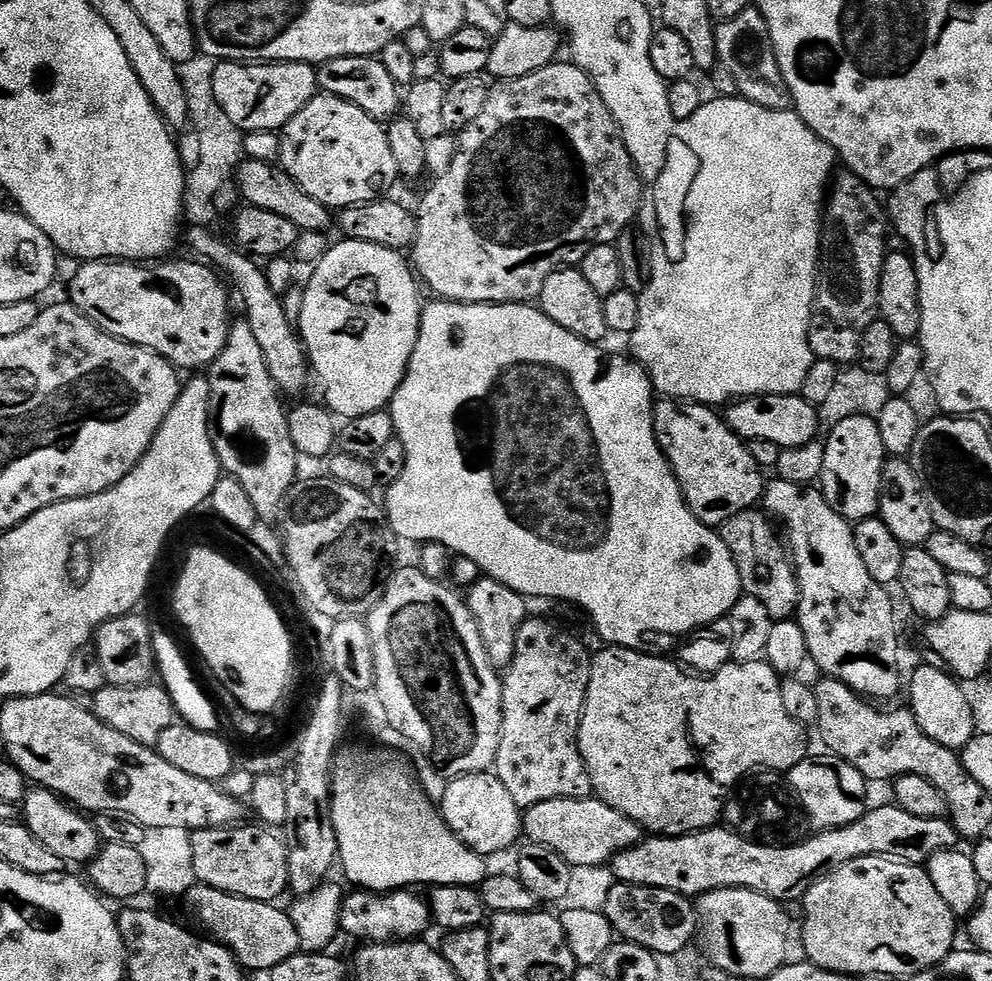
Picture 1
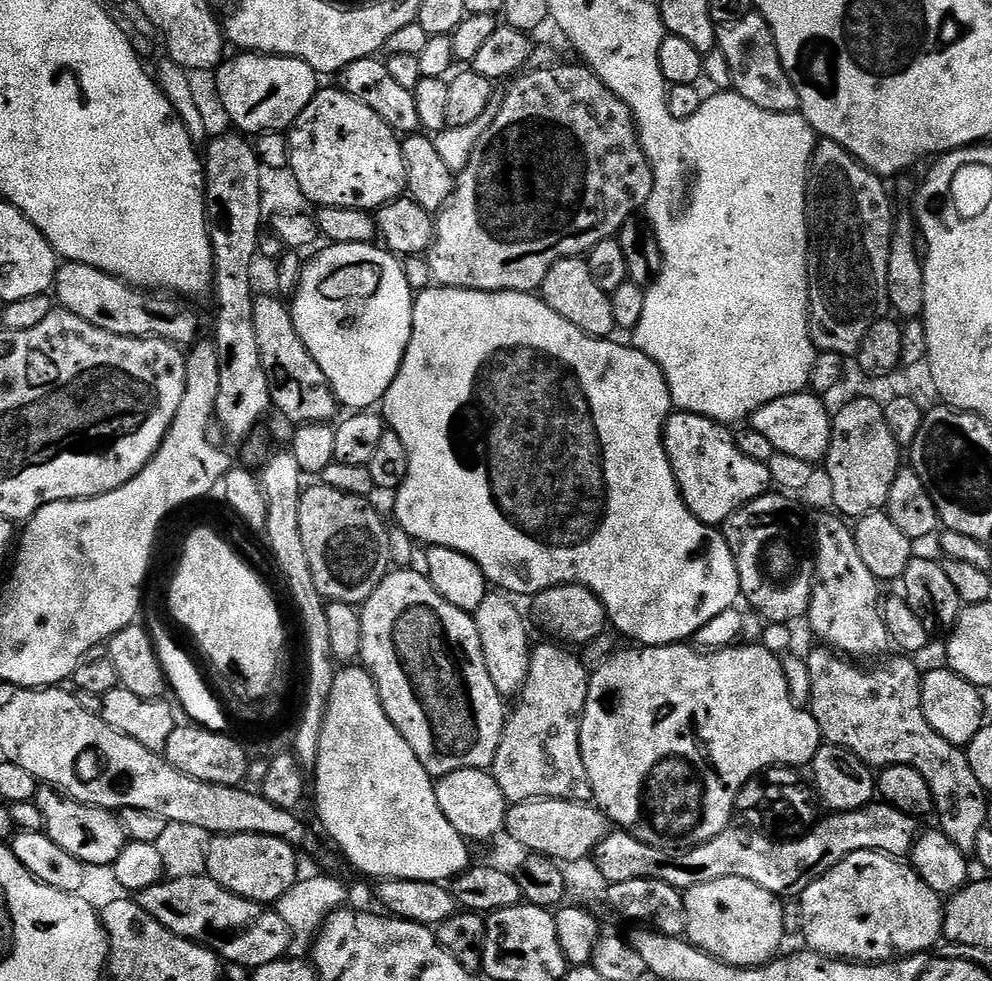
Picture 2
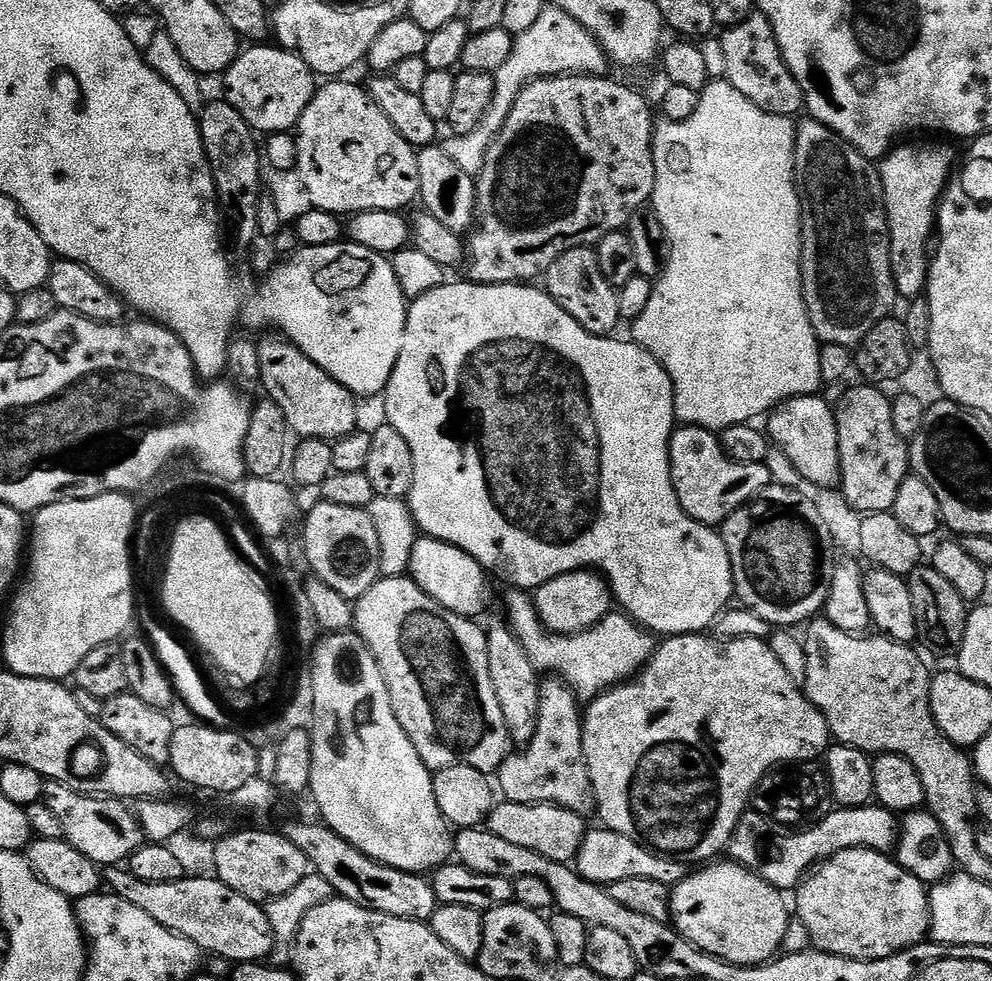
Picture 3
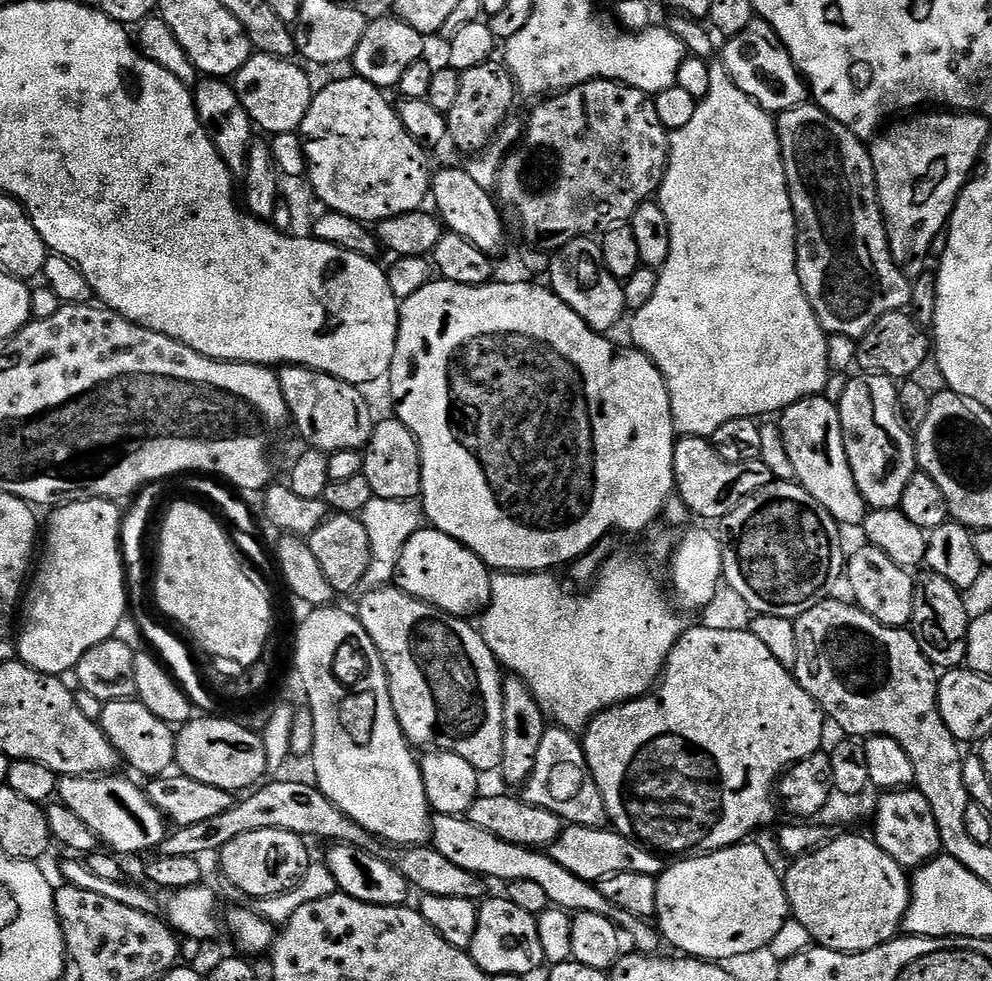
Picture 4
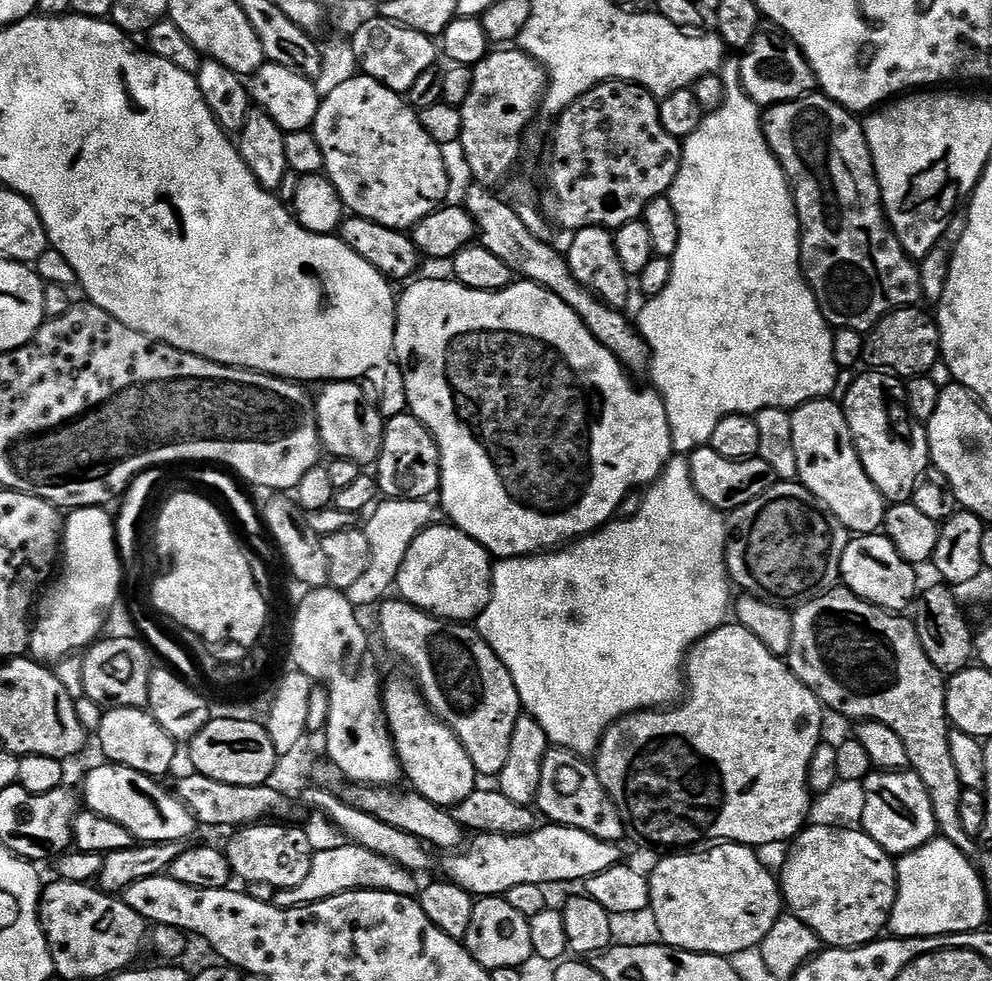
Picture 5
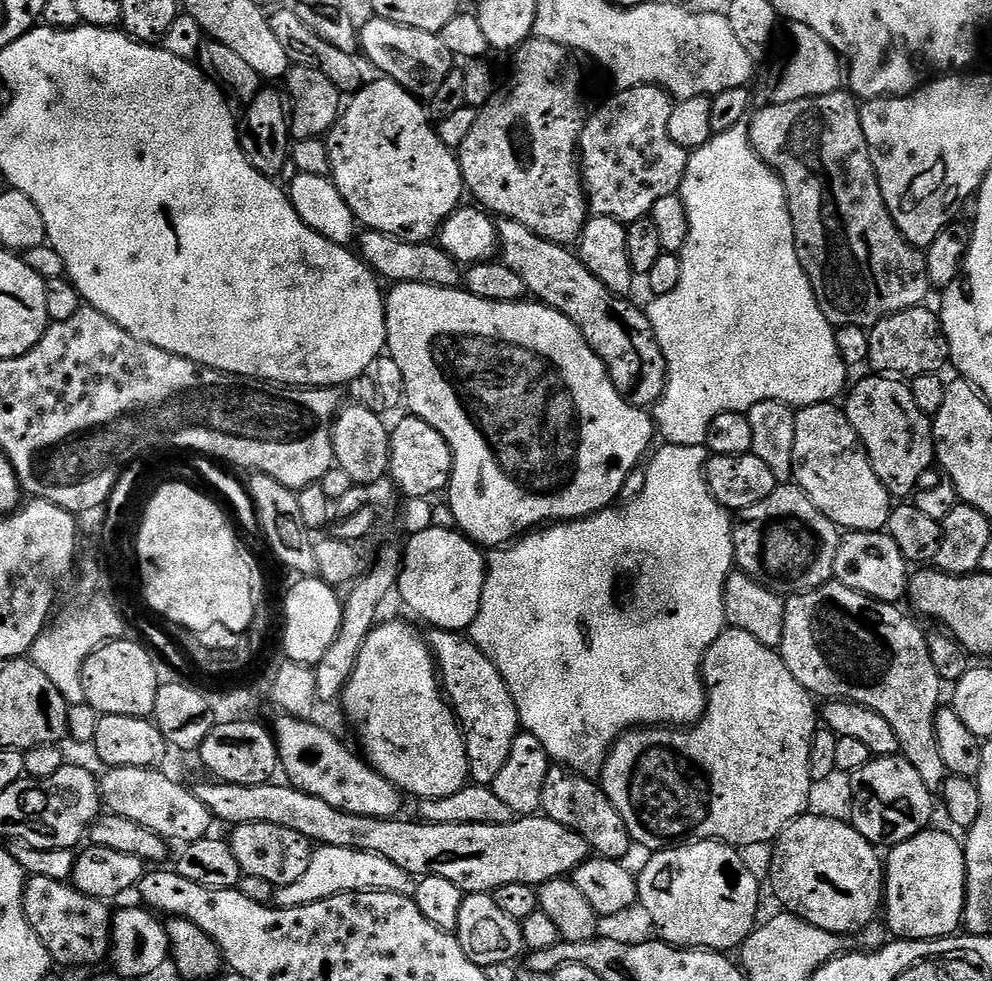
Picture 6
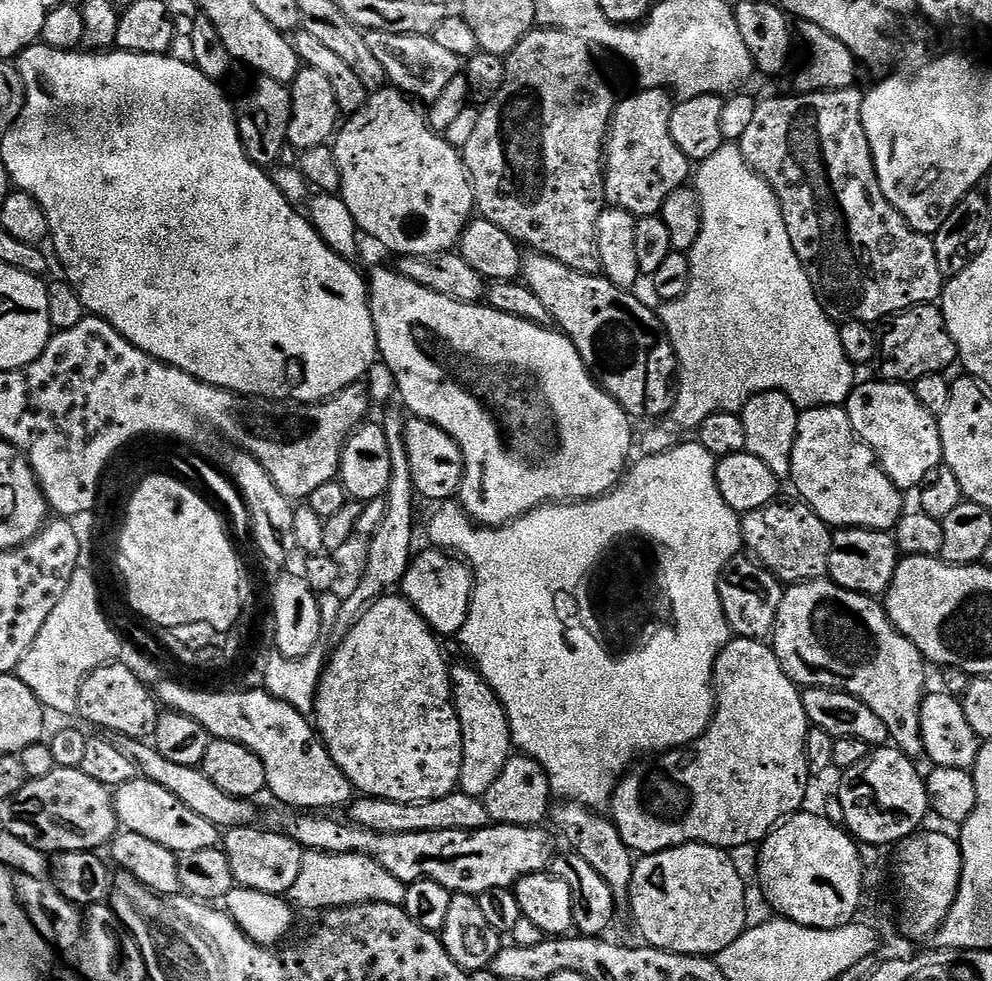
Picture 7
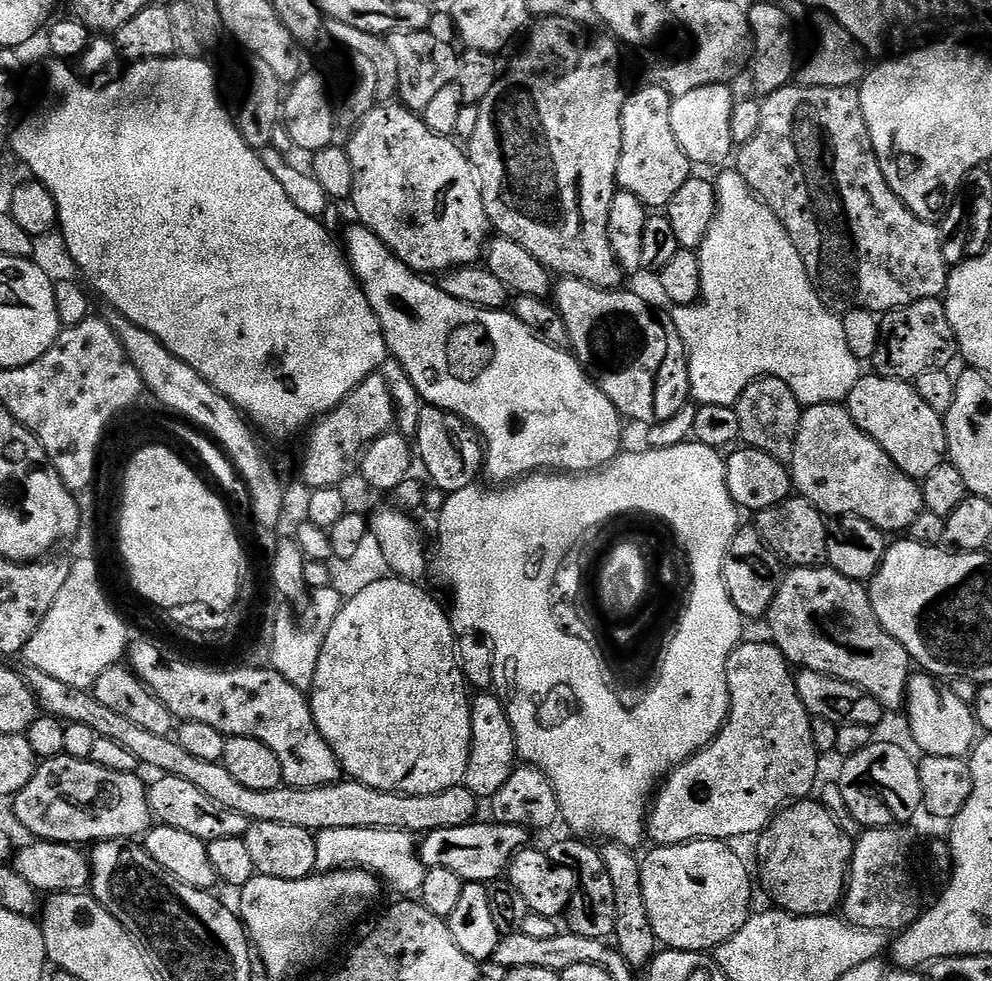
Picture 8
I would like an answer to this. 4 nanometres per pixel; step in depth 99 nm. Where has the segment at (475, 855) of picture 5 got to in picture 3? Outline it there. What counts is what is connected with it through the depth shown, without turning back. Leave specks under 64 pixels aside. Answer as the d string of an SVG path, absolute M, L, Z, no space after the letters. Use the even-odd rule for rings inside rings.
M597 826L593 832L592 829L585 831L584 841L576 855L574 867L582 878L601 886L622 882L626 878L650 878L654 882L675 886L690 872L689 865L684 861L652 852L638 842L617 832L611 832L603 826Z

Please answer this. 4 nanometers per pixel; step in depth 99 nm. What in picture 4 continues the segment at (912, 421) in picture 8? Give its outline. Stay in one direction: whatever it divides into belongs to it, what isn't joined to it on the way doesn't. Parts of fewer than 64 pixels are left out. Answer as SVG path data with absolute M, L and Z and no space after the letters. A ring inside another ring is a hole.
M856 374L856 377L841 390L840 400L838 399L846 458L850 462L850 470L854 470L854 482L858 482L858 490L862 494L864 502L872 510L899 508L902 502L902 494L906 494L906 486L910 486L910 478L918 470L916 438L900 417L899 393L897 381L888 376Z

